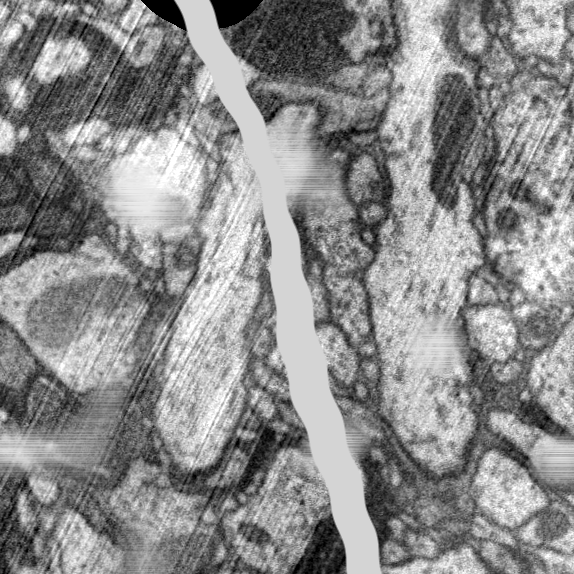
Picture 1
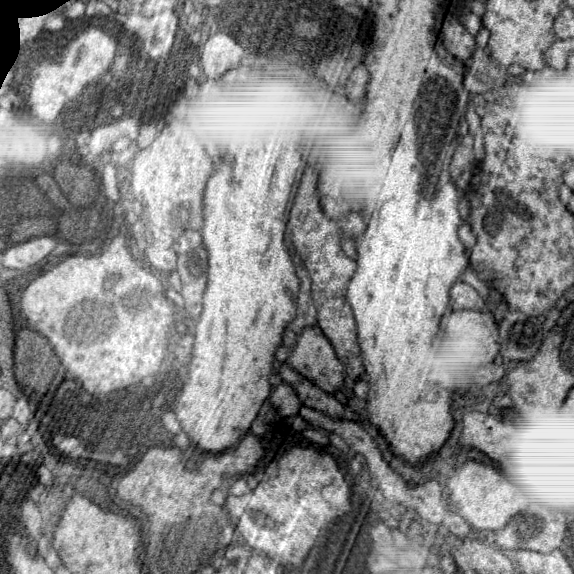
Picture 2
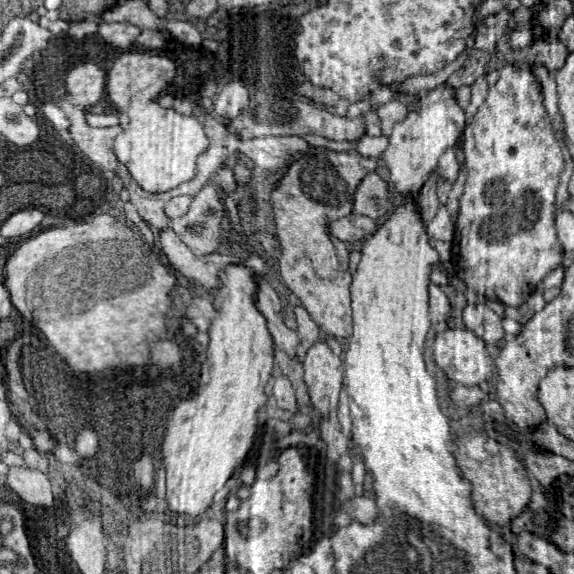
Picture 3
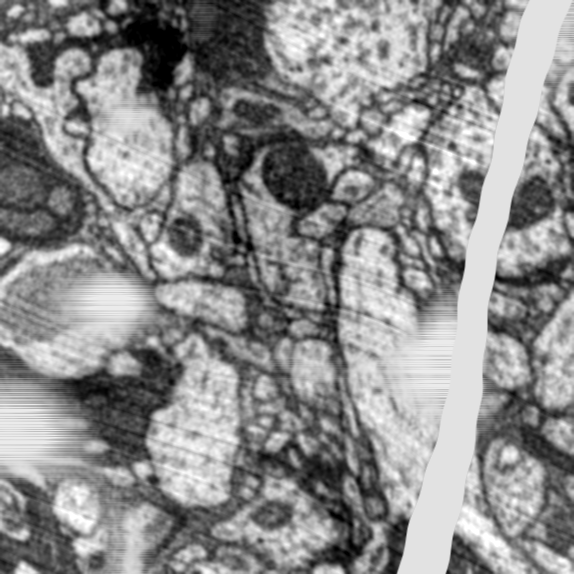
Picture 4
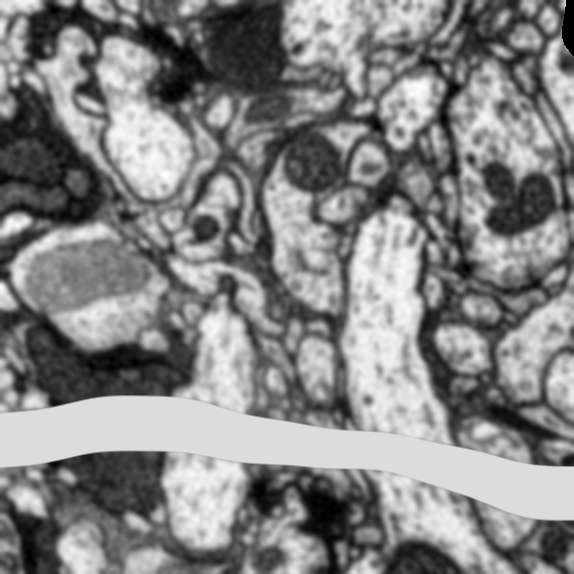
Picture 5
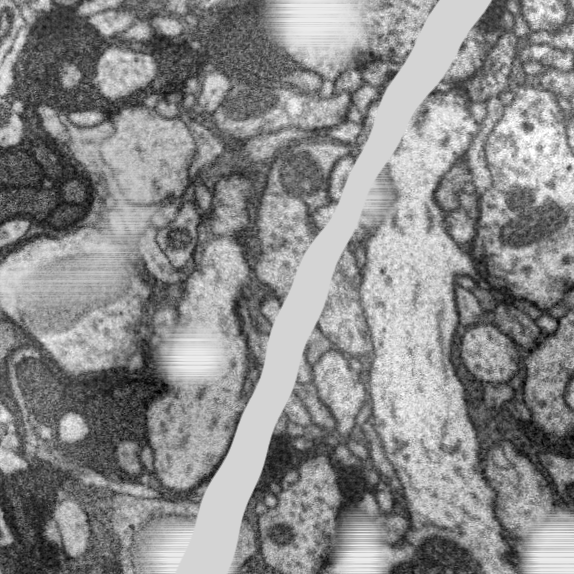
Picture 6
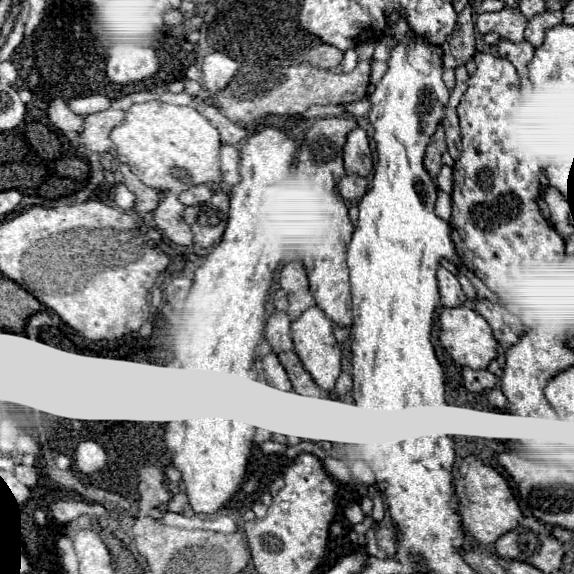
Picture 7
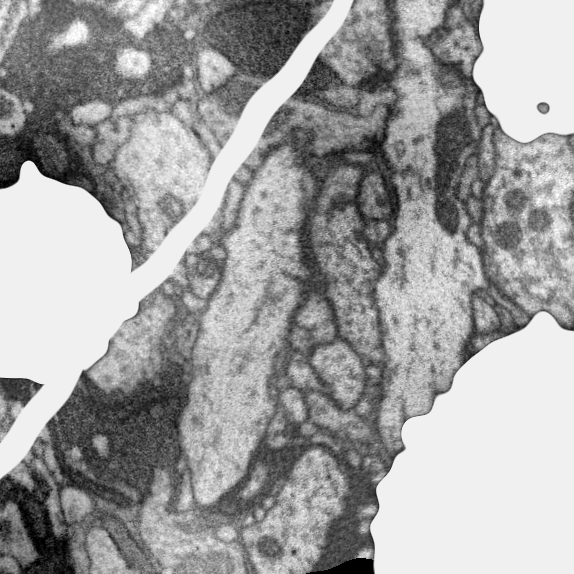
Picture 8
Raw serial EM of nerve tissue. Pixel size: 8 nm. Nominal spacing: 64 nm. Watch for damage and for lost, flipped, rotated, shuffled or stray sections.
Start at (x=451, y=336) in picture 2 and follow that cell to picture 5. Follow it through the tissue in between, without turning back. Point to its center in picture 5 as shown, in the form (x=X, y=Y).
(x=466, y=351)

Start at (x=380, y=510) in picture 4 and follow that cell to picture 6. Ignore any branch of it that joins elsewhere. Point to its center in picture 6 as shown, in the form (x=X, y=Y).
(x=392, y=526)

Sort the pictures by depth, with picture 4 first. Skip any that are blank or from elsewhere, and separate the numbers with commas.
4, 5, 3, 6, 7, 8, 1, 2

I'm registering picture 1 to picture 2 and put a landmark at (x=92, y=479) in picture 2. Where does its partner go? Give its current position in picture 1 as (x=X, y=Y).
(x=81, y=483)

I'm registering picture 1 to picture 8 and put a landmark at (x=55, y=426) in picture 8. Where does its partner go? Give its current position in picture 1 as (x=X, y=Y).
(x=28, y=423)

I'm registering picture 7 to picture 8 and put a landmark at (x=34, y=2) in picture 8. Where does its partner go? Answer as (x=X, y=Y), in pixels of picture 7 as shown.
(x=36, y=2)

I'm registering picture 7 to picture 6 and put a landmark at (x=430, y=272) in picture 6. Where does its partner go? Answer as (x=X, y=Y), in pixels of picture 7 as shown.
(x=413, y=244)

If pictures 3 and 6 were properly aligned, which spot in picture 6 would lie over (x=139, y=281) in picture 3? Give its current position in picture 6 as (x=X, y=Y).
(x=120, y=293)

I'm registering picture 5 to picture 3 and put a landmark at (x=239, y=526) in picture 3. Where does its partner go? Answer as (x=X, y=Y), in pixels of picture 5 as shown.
(x=254, y=559)

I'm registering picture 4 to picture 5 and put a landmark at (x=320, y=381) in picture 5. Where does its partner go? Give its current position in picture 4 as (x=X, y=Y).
(x=318, y=378)

